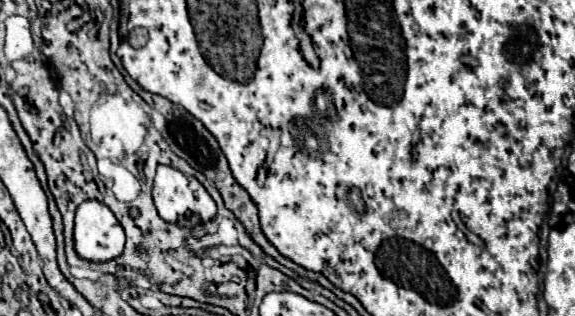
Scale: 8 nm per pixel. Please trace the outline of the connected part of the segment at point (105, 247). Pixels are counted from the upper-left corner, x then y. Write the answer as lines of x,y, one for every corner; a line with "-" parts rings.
85,200
75,214
77,254
91,262
117,258
125,246
125,232
111,208
99,200

